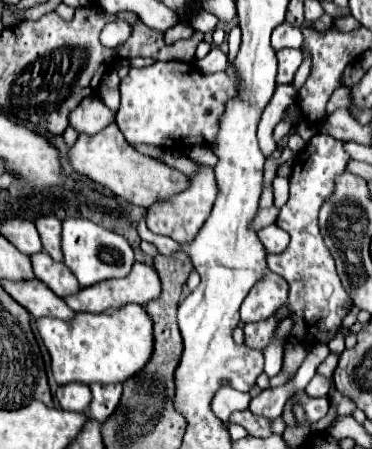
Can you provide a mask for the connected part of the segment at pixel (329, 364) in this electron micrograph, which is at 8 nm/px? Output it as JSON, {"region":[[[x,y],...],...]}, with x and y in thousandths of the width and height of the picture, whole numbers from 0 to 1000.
{"region":[[[887,786],[874,804],[855,815],[852,829],[874,833],[874,840],[890,842],[906,817],[909,800],[911,795],[903,788]]]}

